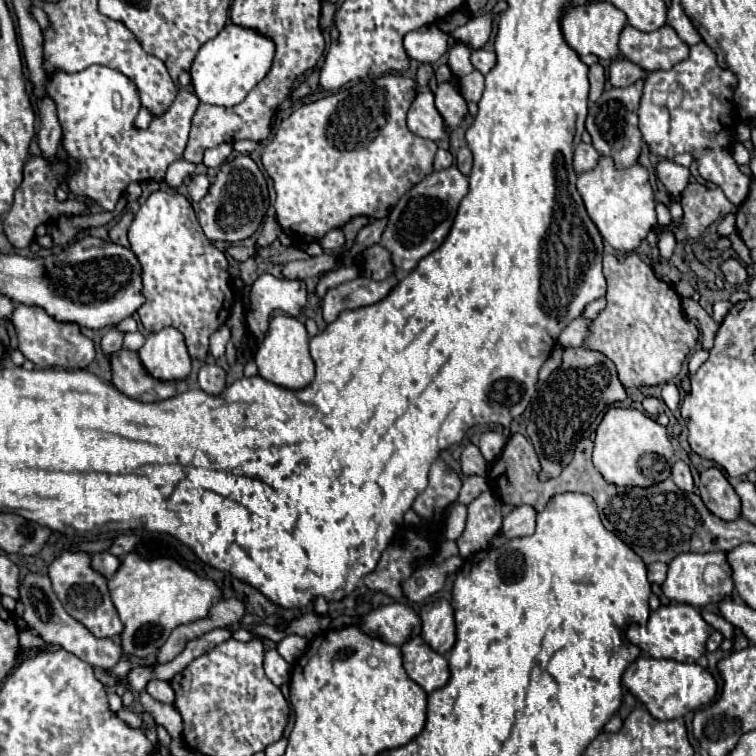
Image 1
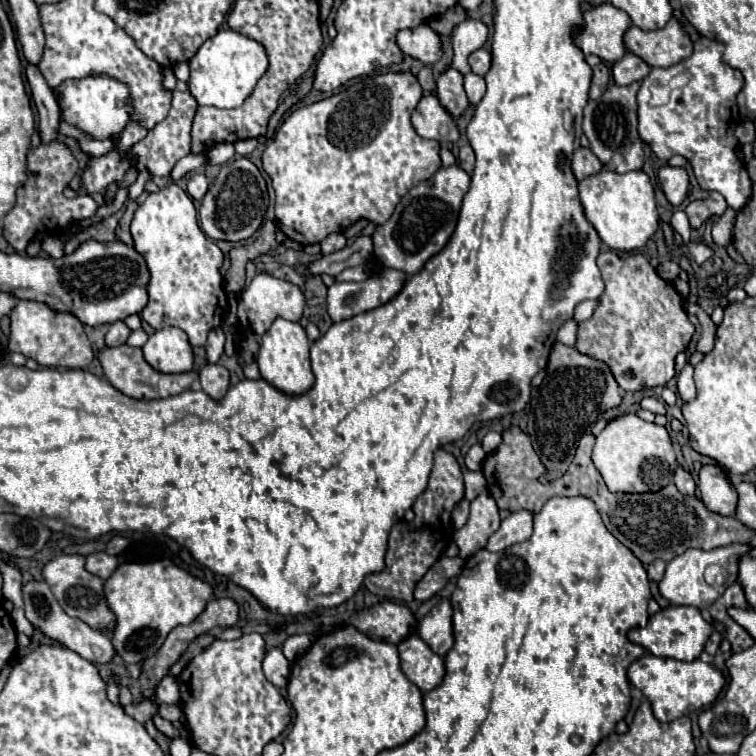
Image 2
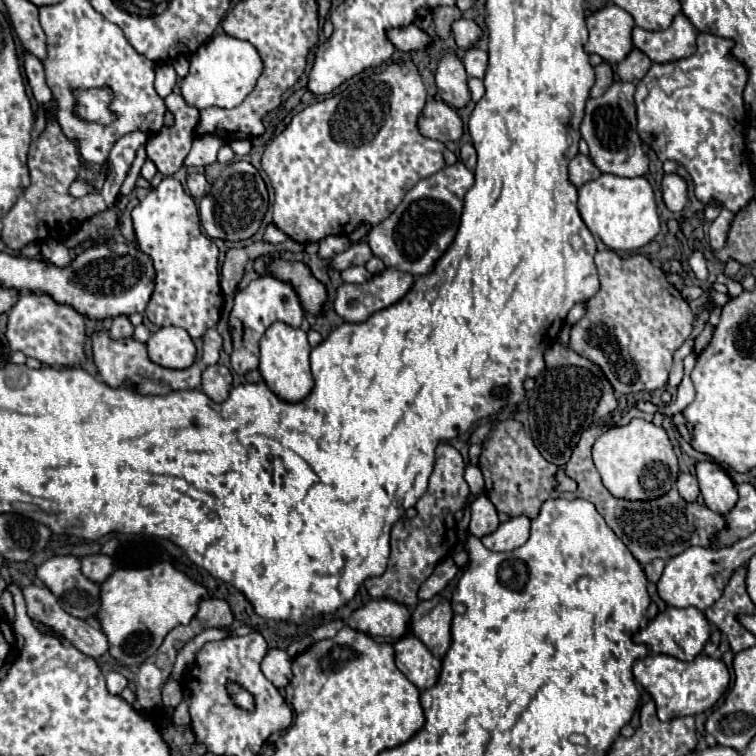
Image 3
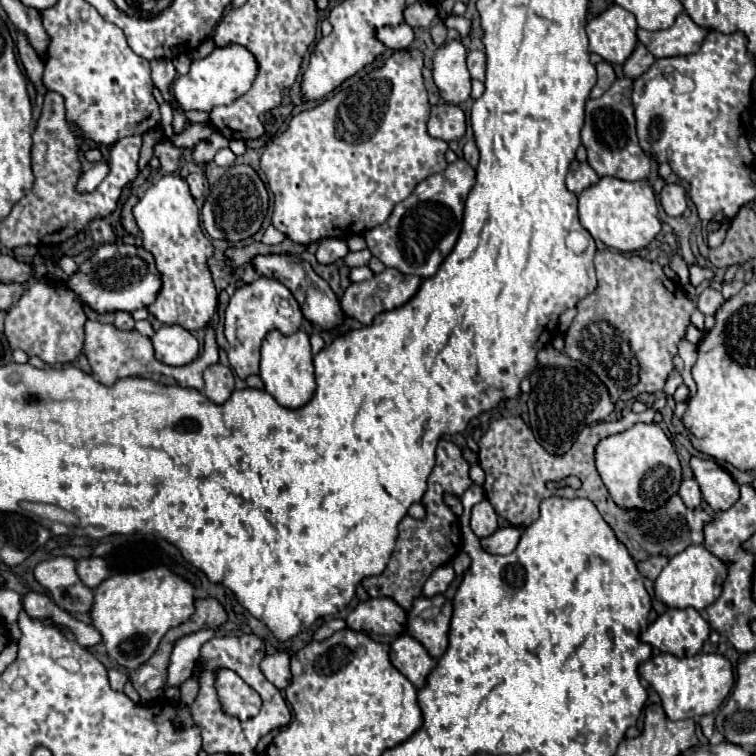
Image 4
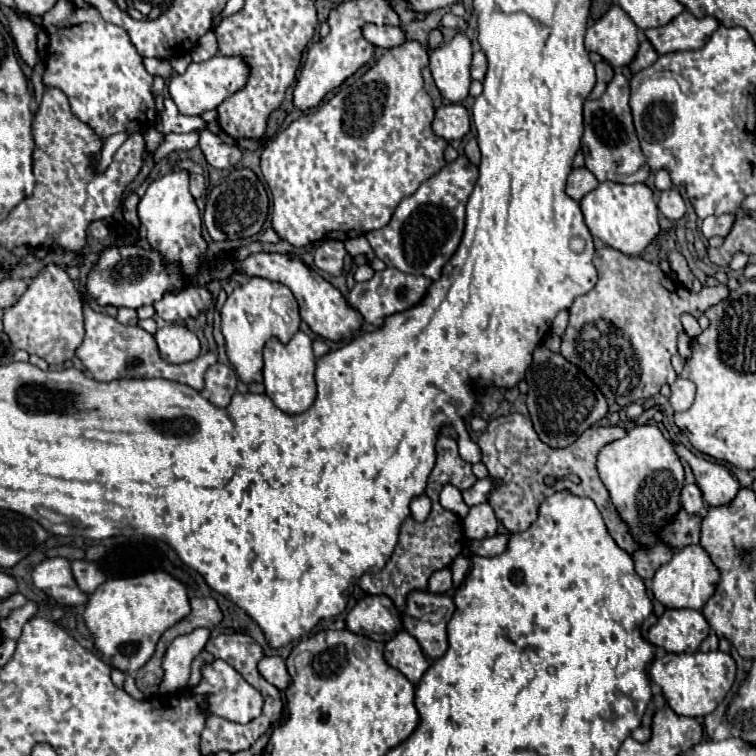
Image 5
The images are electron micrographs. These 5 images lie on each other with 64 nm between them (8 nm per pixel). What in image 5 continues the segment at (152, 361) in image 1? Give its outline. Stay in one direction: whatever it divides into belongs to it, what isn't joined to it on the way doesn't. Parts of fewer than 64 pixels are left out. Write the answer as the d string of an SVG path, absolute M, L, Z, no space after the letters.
M170 324L160 328L156 334L156 344L160 348L162 360L170 364L184 364L196 360L200 354L200 340L182 324Z

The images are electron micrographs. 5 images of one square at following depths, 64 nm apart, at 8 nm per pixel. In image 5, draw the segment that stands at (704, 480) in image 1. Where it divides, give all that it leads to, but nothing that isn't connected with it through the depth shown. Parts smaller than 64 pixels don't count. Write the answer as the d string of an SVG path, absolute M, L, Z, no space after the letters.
M676 446L676 452L690 464L696 476L696 484L700 486L702 496L710 506L726 506L736 498L740 484L728 468L718 462L694 456L684 446Z

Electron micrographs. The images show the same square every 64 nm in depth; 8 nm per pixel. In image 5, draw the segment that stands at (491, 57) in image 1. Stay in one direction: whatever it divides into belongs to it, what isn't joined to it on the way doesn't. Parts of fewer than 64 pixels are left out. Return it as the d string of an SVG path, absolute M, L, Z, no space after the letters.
M474 52L474 56L472 56L472 78L482 82L484 74L486 74L486 56L484 56L484 52Z

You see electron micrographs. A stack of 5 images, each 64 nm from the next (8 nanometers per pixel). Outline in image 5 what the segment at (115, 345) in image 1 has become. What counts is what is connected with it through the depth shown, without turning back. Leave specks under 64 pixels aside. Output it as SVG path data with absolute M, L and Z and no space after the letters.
M118 308L116 320L118 320L120 324L126 324L126 326L136 326L136 322L138 322L136 312L134 312L134 310L128 310L128 308Z

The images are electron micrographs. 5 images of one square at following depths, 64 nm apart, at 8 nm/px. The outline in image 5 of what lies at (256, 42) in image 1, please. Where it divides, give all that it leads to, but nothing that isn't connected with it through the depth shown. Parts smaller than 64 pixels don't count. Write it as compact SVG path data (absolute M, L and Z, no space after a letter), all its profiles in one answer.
M214 56L206 62L200 64L190 64L188 70L184 72L184 76L176 76L170 80L170 96L176 102L178 110L182 114L188 116L198 116L202 112L214 110L216 106L220 106L226 98L230 98L234 92L242 90L248 82L250 76L250 66L242 56Z

